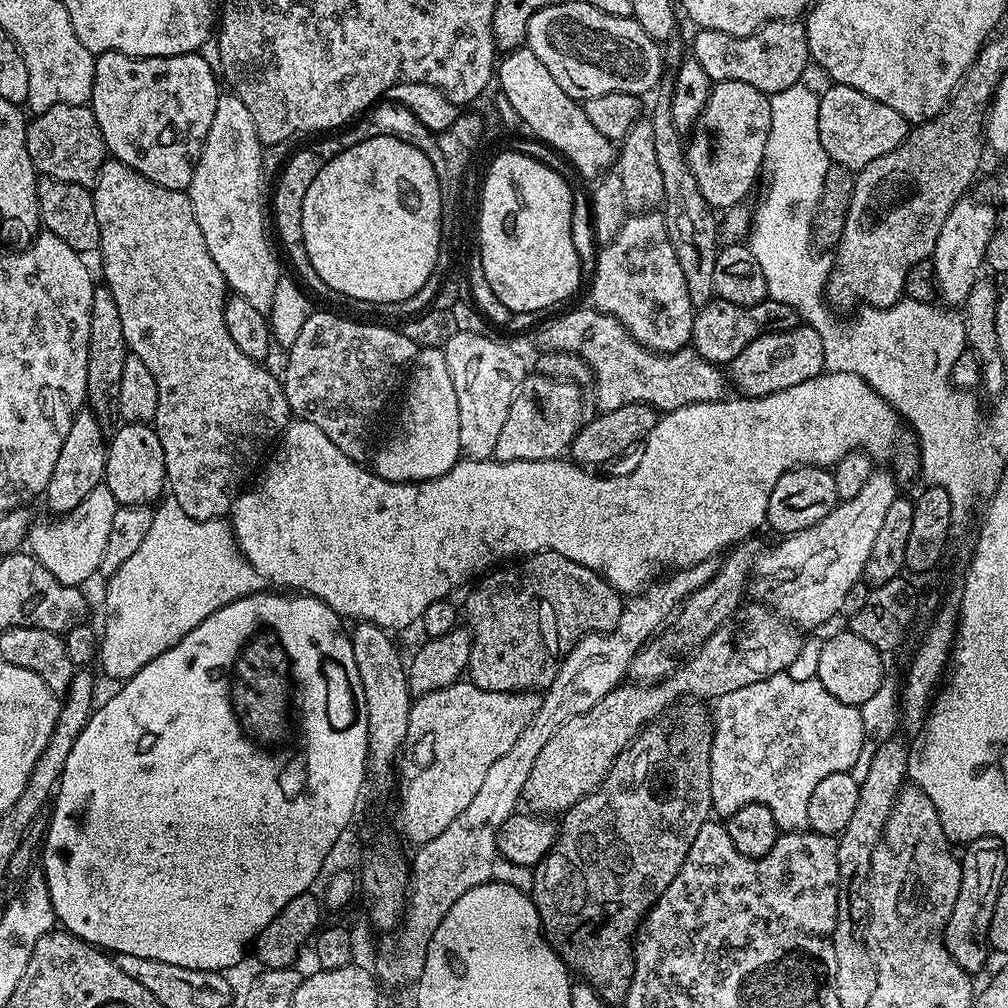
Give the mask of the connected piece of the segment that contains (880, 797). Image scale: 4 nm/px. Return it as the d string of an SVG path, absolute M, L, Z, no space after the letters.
M899 738L881 740L875 745L870 771L860 784L858 803L854 806L854 814L850 822L840 831L836 840L836 853L840 863L841 873L856 872L871 864L872 855L876 849L876 843L880 841L880 833L884 831L886 822L890 818L892 801L900 793L900 789L905 787L908 775L908 750L909 745L904 744Z

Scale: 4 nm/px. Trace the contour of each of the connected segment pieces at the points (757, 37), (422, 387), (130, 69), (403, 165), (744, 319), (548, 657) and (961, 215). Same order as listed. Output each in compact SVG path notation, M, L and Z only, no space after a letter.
M799 19L771 20L757 32L737 34L732 30L721 30L716 26L704 29L690 40L691 59L706 70L711 80L733 80L746 82L754 90L765 94L781 92L805 79L804 71L810 68L806 30Z
M419 349L403 396L400 425L396 433L377 450L374 471L382 479L399 484L433 480L449 472L462 456L458 438L458 394L454 394L450 366L446 366L441 349Z
M200 52L177 56L99 53L96 56L90 107L94 118L98 118L98 130L102 130L105 149L138 174L150 178L150 182L179 192L187 190L194 178L196 164L200 161L200 151L204 149L210 122L214 122L214 110L218 110L218 98L222 95L222 84L220 88L219 83L217 69L212 68Z
M393 136L366 138L366 142L358 142L342 150L342 154L323 161L318 170L318 178L314 178L314 182L310 182L310 190L306 190L306 202L302 202L302 238L306 246L306 254L310 258L310 266L314 266L316 271L316 280L324 283L328 288L333 288L340 296L349 296L352 300L365 300L373 306L380 306L383 300L396 301L408 292L416 292L417 286L425 285L431 272L435 270L437 239L440 236L439 223L438 178L435 177L434 168L430 166L430 158L426 158L422 150L414 150L410 142L402 142Z
M713 298L709 304L695 309L695 314L691 347L695 348L696 352L702 354L702 358L706 358L711 364L721 366L731 365L732 360L738 358L738 354L742 354L742 350L746 350L750 342L754 342L754 338L765 336L768 332L783 332L784 329L795 328L798 324L798 317L794 309L777 300L769 299L758 302L754 306L738 306L734 302Z
M534 552L521 560L520 565L512 562L477 579L469 600L462 605L468 611L466 627L472 633L466 676L482 690L548 688L574 645L592 632L613 632L625 606L621 593L597 572L562 558L562 554Z
M975 198L958 201L950 210L946 222L942 222L942 231L938 233L938 242L934 246L930 259L936 275L936 290L939 299L945 305L963 305L964 299L976 285L976 281L981 275L980 267L982 269L985 267L984 255L992 233L998 226L997 222L997 209L993 205L981 203Z

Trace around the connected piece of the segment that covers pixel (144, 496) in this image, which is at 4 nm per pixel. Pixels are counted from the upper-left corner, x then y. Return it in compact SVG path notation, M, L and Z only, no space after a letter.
M121 423L119 427L120 429L113 436L111 433L110 439L106 444L108 457L106 458L106 466L104 467L103 483L108 485L110 494L114 494L117 505L155 505L165 495L166 481L168 479L166 466L164 465L164 455L162 454L162 442L158 442L158 434L152 424Z

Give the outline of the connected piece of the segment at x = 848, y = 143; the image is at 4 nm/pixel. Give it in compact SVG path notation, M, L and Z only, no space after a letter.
M833 83L828 87L832 88L819 93L818 134L833 165L849 170L865 168L874 158L890 154L908 137L910 125L898 110L890 110L890 106L882 106L882 102L845 84Z

